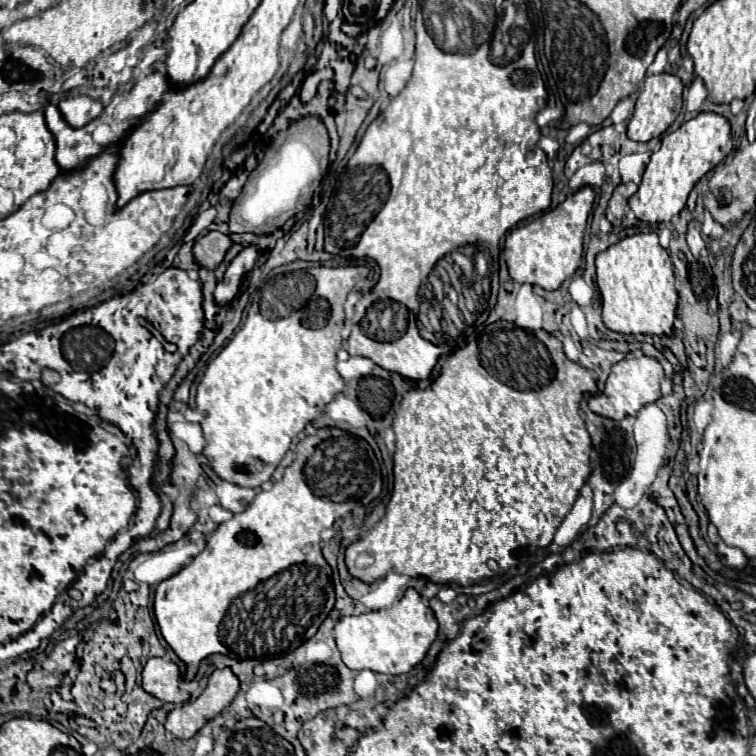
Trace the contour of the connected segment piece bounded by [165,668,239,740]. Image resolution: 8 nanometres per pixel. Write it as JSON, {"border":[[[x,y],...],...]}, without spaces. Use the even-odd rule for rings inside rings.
{"border":[[[229,668],[215,670],[209,676],[207,688],[195,702],[177,706],[167,714],[165,730],[181,740],[193,738],[207,720],[215,718],[223,708],[231,704],[237,692],[239,692],[237,676]]]}

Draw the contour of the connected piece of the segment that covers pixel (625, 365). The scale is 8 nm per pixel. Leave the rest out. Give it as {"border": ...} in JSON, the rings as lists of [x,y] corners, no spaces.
{"border":[[[625,358],[621,362],[617,362],[611,368],[611,374],[605,382],[605,390],[599,396],[593,396],[593,400],[597,400],[595,404],[589,404],[591,412],[603,416],[603,418],[611,418],[611,420],[621,420],[625,416],[635,416],[639,412],[641,406],[655,402],[657,398],[661,398],[661,380],[665,378],[661,364],[655,358]]]}

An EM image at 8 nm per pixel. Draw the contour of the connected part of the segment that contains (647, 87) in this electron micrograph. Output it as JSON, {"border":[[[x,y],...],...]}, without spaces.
{"border":[[[665,72],[657,76],[647,76],[643,82],[643,90],[635,104],[633,118],[627,124],[627,136],[635,142],[649,142],[661,136],[681,112],[681,92],[683,92],[683,82],[677,76],[671,76]]]}

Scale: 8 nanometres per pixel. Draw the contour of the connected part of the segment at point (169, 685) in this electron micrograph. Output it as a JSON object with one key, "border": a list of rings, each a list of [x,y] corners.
{"border":[[[151,658],[143,668],[143,690],[165,704],[183,704],[189,694],[179,688],[179,668],[165,658]]]}

